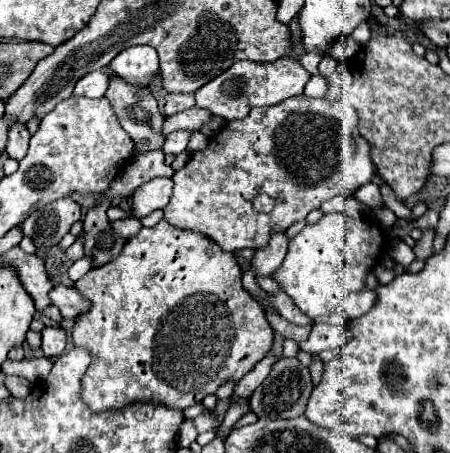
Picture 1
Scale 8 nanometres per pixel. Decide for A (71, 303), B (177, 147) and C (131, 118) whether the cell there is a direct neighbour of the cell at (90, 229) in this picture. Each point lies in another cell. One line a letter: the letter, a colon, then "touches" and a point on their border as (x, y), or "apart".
A: apart
B: apart
C: apart

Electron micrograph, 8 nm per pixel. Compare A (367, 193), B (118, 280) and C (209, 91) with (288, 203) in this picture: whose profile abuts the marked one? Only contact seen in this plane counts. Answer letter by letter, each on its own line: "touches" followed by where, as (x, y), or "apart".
A: touches (360, 187)
B: touches (201, 233)
C: touches (264, 106)

